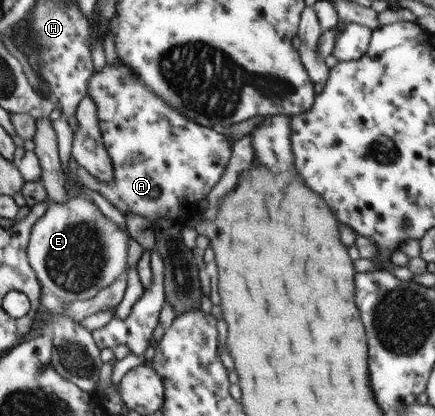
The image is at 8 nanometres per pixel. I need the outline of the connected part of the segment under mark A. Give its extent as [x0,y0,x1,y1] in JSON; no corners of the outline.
[76,60,231,226]

